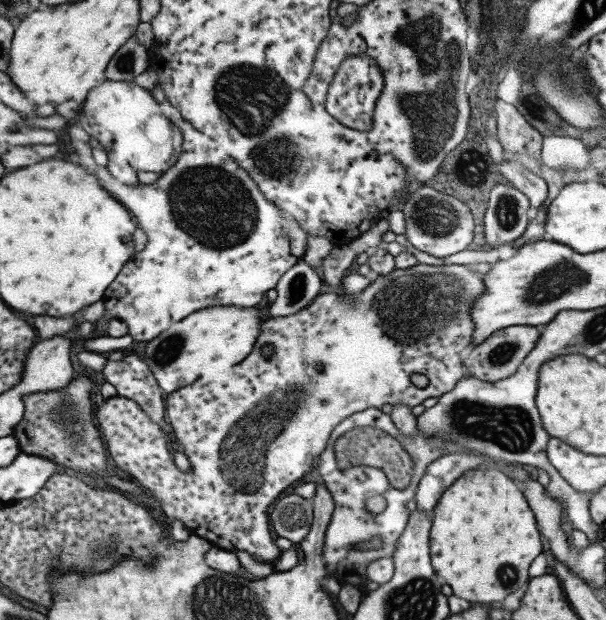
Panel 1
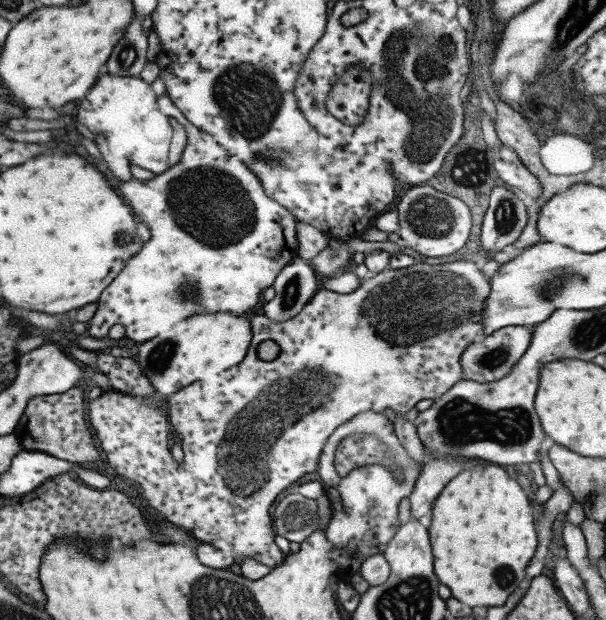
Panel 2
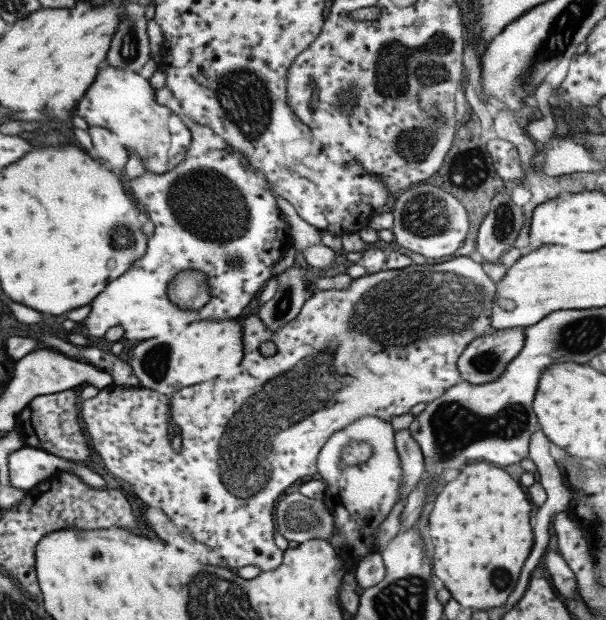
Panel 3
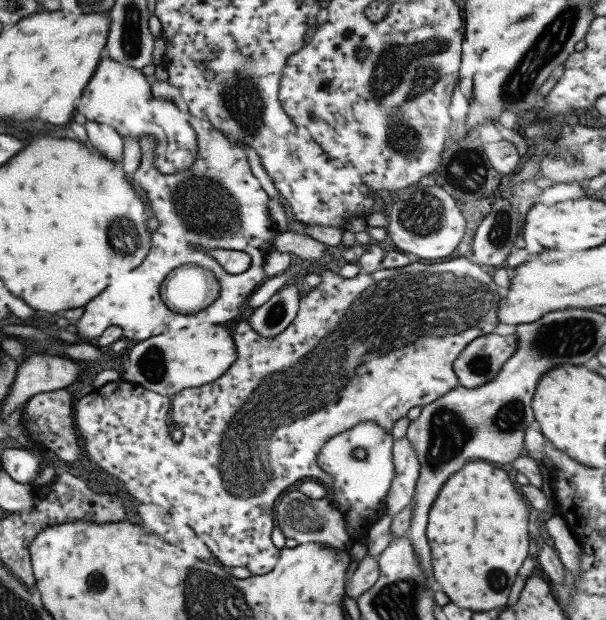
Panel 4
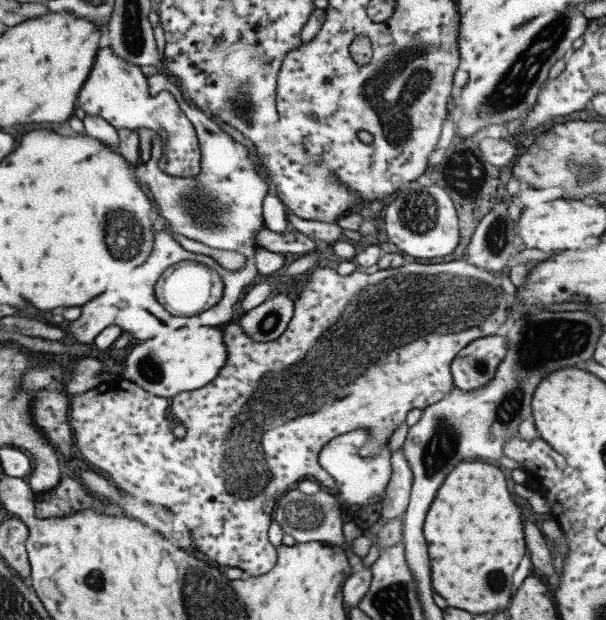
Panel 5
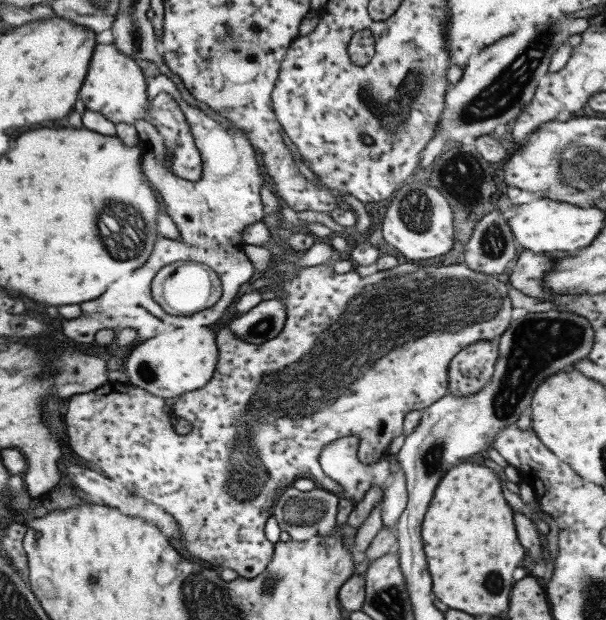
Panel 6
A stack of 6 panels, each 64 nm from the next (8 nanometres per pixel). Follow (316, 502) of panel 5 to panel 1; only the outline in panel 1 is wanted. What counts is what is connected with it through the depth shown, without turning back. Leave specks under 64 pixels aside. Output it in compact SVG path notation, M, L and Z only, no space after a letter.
M288 494L275 502L268 519L277 536L298 543L309 532L312 523L312 500Z

